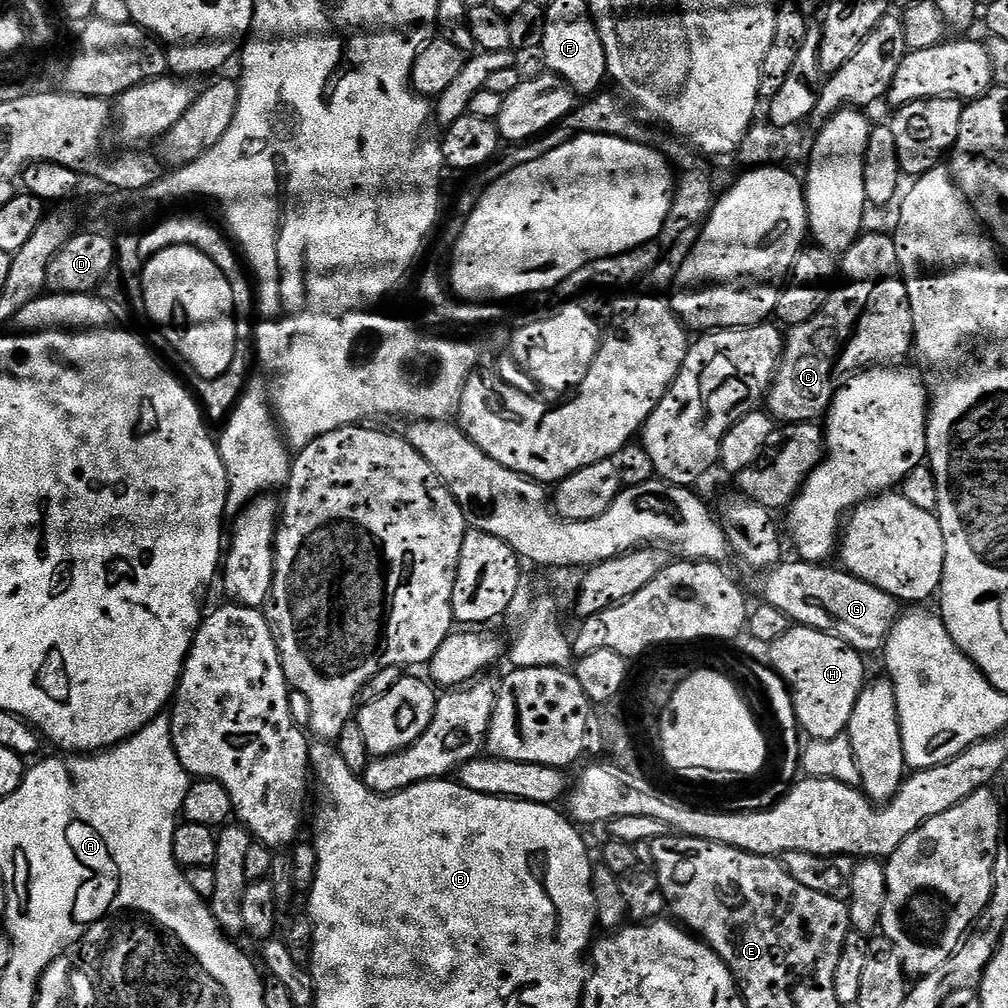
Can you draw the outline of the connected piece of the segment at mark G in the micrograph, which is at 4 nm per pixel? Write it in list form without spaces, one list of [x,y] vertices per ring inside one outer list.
[[[799,558],[793,560],[793,564],[777,564],[763,577],[763,603],[782,610],[793,625],[837,636],[861,654],[879,653],[888,641],[890,630],[896,625],[898,601],[847,570],[810,564]]]

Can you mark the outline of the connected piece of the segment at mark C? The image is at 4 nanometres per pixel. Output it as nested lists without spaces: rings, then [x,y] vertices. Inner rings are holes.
[[[865,231],[859,238],[849,246],[848,251],[842,256],[842,280],[844,276],[844,285],[833,287],[828,293],[826,302],[822,306],[822,310],[818,314],[814,314],[814,318],[810,318],[801,324],[793,324],[787,329],[784,338],[784,352],[780,355],[780,367],[776,370],[776,377],[772,379],[772,387],[769,388],[766,397],[766,411],[773,420],[781,425],[790,424],[807,424],[816,422],[821,419],[828,411],[828,405],[832,403],[832,398],[836,391],[842,387],[845,380],[856,375],[857,372],[865,371],[873,366],[896,366],[908,356],[908,351],[913,351],[916,335],[914,334],[914,318],[910,310],[910,298],[908,297],[908,287],[904,281],[904,274],[900,271],[900,263],[898,262],[898,250],[896,249],[895,239],[891,235],[888,236],[884,232],[868,232]]]

